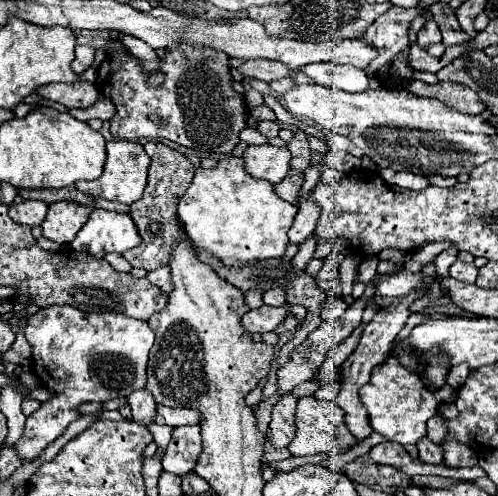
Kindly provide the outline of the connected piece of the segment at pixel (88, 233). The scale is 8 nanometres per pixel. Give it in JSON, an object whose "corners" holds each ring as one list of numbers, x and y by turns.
{"corners":[[94,208,70,246,88,254,98,254,100,250,122,254,136,244,140,244,140,236,130,214]]}

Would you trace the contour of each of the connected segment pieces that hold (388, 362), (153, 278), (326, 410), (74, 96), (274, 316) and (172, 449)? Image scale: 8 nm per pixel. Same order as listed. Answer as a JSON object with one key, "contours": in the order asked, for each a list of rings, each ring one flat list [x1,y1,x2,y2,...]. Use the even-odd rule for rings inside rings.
{"contours":[[[396,354,388,356,380,366,376,366,376,370,372,370,370,382,360,388,360,400,368,408,374,432,398,444,416,444,420,438,424,438,426,422,438,410,438,400,434,398,434,392,430,392,422,384,418,374,406,370]],[[162,266,162,268,156,268,156,270,148,272,148,280,150,280,154,286,158,286,164,296,170,296,170,292,174,290,174,288,172,288,170,266]],[[304,396,298,400,296,408,296,438,290,442,288,450,292,456,310,456,320,452,338,452,356,446,356,438,346,428,344,410,334,400,316,400,314,396]],[[72,82,72,84,46,84,36,90,38,96,58,102,66,108,88,108,92,106,100,92,92,82]],[[260,306,258,310,250,310,242,316,242,326,254,334,254,332,270,332,274,330,288,314,288,306]],[[178,426,172,430,170,444,162,458,164,472,184,476,194,470,202,450,200,426]]]}

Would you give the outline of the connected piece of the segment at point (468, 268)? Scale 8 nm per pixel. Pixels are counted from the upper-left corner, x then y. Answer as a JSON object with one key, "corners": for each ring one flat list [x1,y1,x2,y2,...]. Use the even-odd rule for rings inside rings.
{"corners":[[456,260,456,262,450,266,448,274,450,274,452,278,456,278,456,280,462,280,462,282,474,282,478,270,476,270,474,264,464,264,464,262]]}

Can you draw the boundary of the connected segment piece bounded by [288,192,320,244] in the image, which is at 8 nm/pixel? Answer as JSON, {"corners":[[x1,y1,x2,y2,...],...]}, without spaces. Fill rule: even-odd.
{"corners":[[308,192,308,194,304,194,300,198,296,220,294,220,294,224,292,224,290,232,288,232,290,242,294,242,294,244,300,244,308,236,312,236,314,228,316,228,316,222,320,218,320,206,310,196,312,196,312,192]]}

